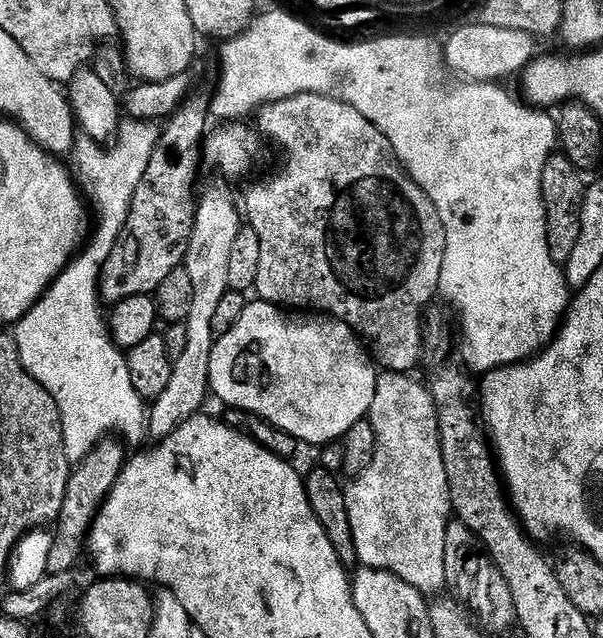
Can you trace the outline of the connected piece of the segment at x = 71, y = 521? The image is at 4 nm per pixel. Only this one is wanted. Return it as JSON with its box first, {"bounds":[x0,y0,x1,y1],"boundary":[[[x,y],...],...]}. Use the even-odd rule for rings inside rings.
{"bounds":[48,440,124,574],"boundary":[[[103,440],[84,456],[71,469],[68,480],[68,492],[64,492],[64,504],[60,508],[60,516],[52,533],[52,549],[48,551],[48,574],[59,574],[60,572],[71,572],[88,550],[88,539],[90,529],[94,523],[94,518],[98,514],[98,509],[106,502],[106,497],[110,494],[120,476],[124,465],[124,454],[118,451],[118,446],[114,440]]]}

